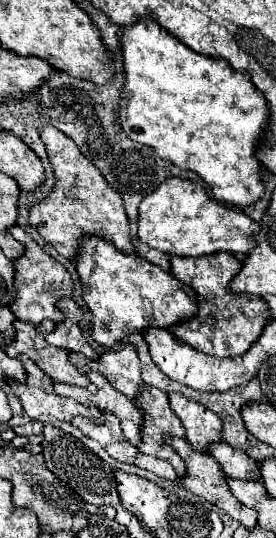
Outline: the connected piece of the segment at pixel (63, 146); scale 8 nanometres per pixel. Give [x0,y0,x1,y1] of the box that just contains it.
[30,125,136,261]

